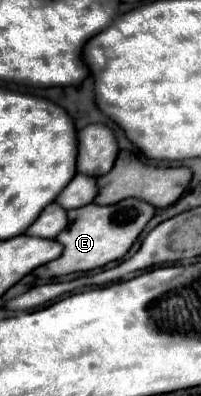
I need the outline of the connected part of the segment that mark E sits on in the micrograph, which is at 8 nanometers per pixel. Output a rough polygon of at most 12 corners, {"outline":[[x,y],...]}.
{"outline":[[138,199],[68,211],[64,251],[34,271],[62,277],[122,259],[152,219]]}

